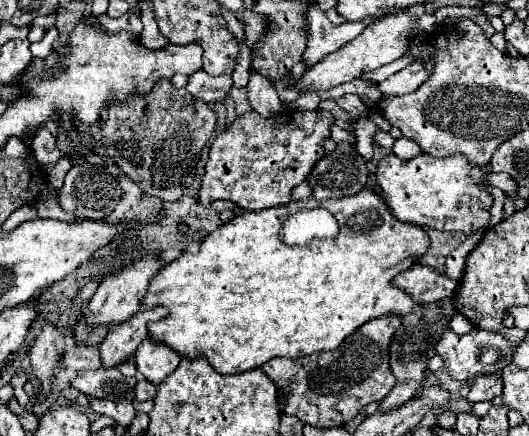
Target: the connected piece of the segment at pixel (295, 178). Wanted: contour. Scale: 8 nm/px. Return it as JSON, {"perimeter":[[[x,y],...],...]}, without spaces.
{"perimeter":[[[297,111],[297,113],[283,113],[281,117],[269,117],[263,119],[259,113],[245,113],[237,117],[227,131],[223,131],[219,137],[215,137],[209,153],[209,161],[205,167],[201,191],[199,191],[199,203],[211,205],[217,199],[225,199],[235,203],[241,209],[259,211],[267,207],[285,205],[291,201],[293,187],[301,185],[309,173],[313,171],[315,163],[325,155],[323,141],[331,135],[331,123],[335,123],[333,113],[329,111]]]}

